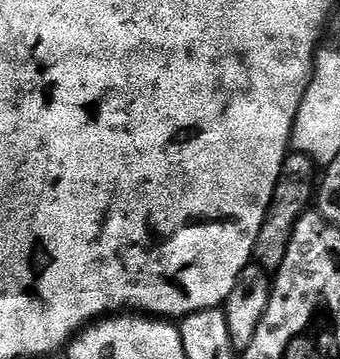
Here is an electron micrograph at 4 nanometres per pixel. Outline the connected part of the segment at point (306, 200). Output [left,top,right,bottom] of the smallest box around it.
[253,152,317,272]

